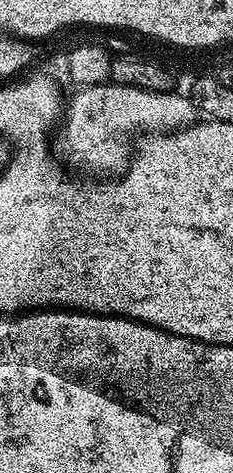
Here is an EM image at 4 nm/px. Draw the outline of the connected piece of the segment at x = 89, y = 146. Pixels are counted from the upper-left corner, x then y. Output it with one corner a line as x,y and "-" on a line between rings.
107,83
105,85
84,85
73,90
75,93
69,94
68,100
64,105
64,116
60,121
60,129
62,125
62,153
66,156
66,161
74,169
79,169
82,173
98,173
94,175
118,175
125,170
126,166
130,163
132,156
132,142
139,135
149,135
152,133
173,133
176,129
184,129
188,125
195,124
196,110
193,101
189,96
178,94
178,91
171,91
168,93
157,93
156,91
144,91
140,87
128,87
127,85
116,85

